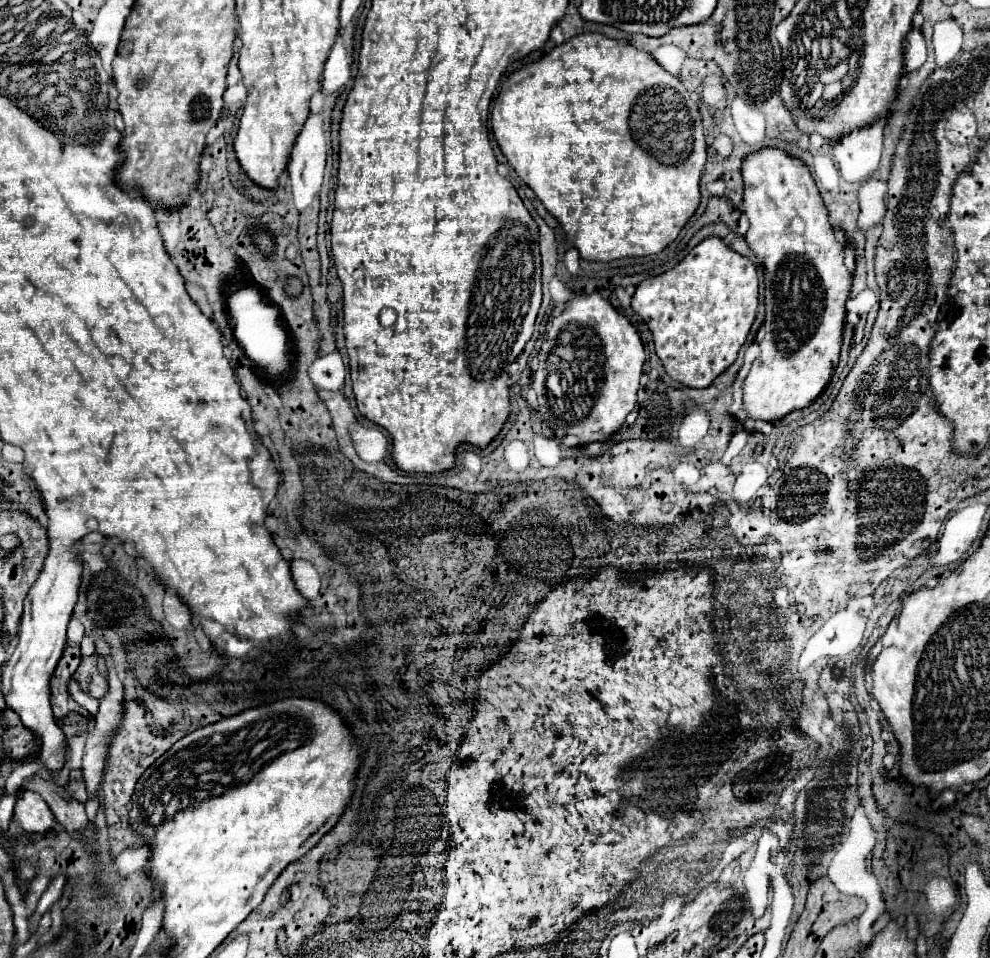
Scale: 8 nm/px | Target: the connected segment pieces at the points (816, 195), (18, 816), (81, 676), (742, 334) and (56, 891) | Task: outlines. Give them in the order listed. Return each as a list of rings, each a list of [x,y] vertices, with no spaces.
[[[760,148],[742,160],[744,206],[748,216],[746,242],[764,268],[766,320],[760,354],[744,380],[744,410],[750,422],[776,422],[788,412],[806,408],[830,382],[842,346],[844,302],[850,294],[852,274],[844,266],[844,244],[834,236],[828,210],[808,166],[780,148]]]
[[[22,790],[16,800],[14,820],[30,834],[46,834],[58,826],[48,804],[36,792]]]
[[[92,654],[90,658],[82,660],[78,666],[78,672],[74,672],[72,680],[76,680],[80,684],[80,688],[96,700],[102,700],[108,694],[108,676],[102,676],[96,668],[98,662],[98,654]]]
[[[718,236],[702,240],[672,270],[640,282],[632,296],[632,310],[638,316],[642,316],[642,320],[650,328],[656,356],[660,358],[666,374],[672,380],[690,388],[710,386],[712,380],[736,360],[738,350],[748,338],[750,326],[756,316],[756,308],[758,308],[758,274],[754,264],[746,256],[726,246]]]
[[[58,874],[58,876],[50,882],[50,886],[46,888],[46,892],[42,894],[36,912],[30,916],[30,924],[36,924],[36,922],[42,918],[42,914],[44,914],[60,896],[62,896],[64,886],[66,886],[66,876],[64,876],[64,874]]]

